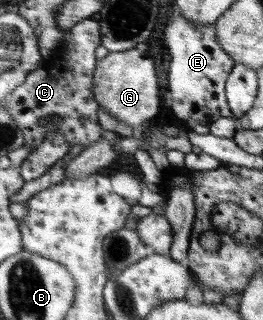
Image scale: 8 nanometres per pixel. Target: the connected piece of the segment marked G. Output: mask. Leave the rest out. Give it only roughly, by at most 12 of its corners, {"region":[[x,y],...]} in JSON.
{"region":[[109,52],[94,98],[130,127],[160,111],[153,55]]}

